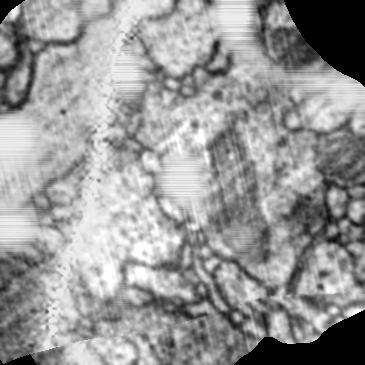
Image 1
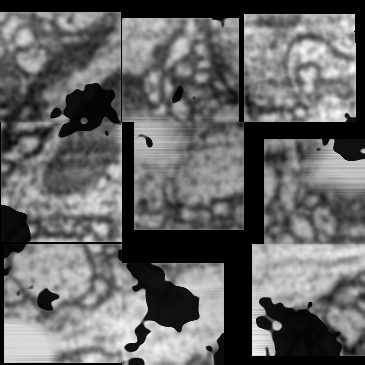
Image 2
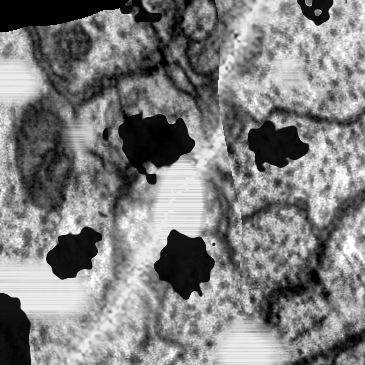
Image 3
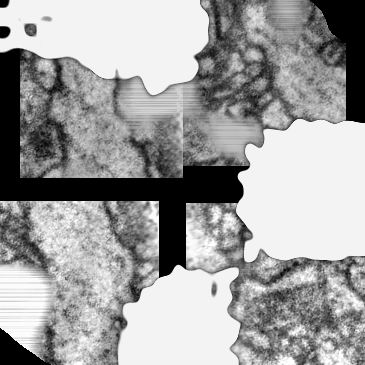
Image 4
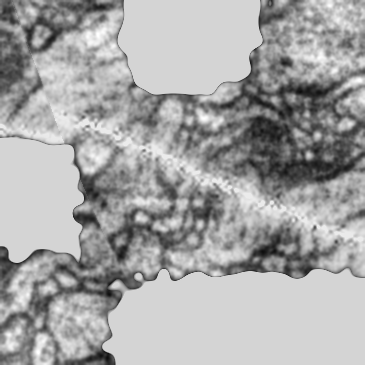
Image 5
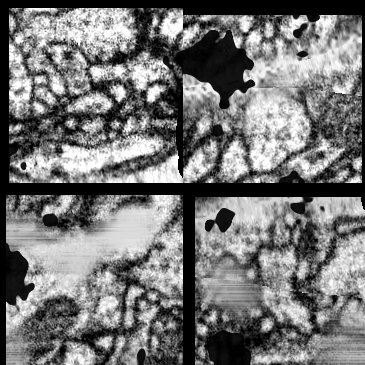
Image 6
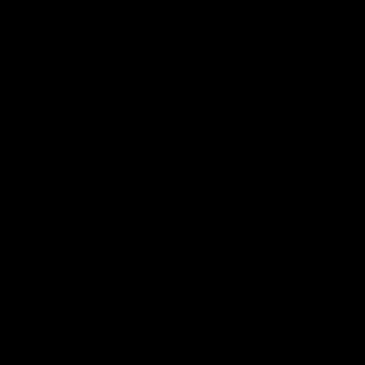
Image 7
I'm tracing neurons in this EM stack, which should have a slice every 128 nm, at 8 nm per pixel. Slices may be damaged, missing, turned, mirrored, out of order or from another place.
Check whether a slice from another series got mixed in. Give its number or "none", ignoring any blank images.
3

